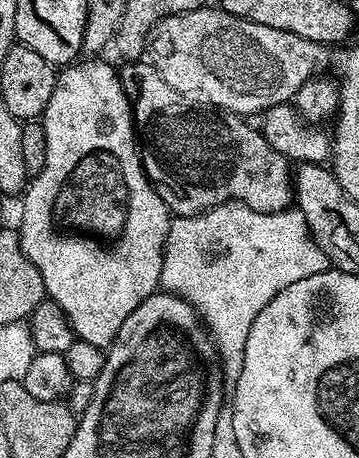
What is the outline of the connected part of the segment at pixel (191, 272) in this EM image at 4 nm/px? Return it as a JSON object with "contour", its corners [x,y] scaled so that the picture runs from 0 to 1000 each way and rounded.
{"contour":[[[641,441],[591,461],[563,461],[557,469],[479,476],[454,537],[443,622],[462,642],[504,648],[554,681],[554,694],[599,742],[618,799],[666,806],[682,779],[682,745],[694,718],[705,718],[705,701],[716,701],[716,683],[727,683],[783,631],[805,631],[816,614],[850,614],[850,605],[872,605],[872,596],[894,596],[914,583],[911,555],[869,517],[850,465],[838,465],[830,450],[813,448],[772,465],[716,465],[716,456],[694,456],[694,448]]]}

